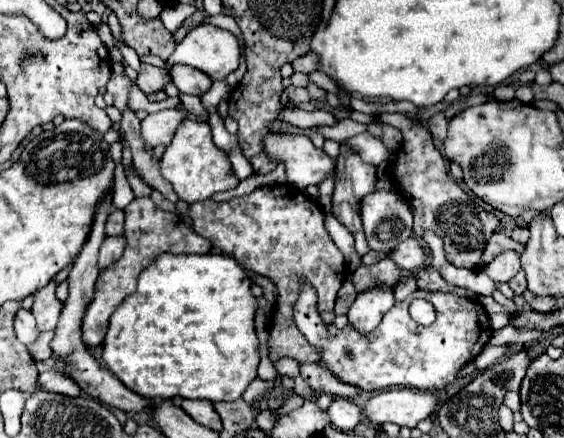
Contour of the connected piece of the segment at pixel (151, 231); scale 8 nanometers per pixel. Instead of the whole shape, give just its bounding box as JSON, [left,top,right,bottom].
[82,198,212,346]

